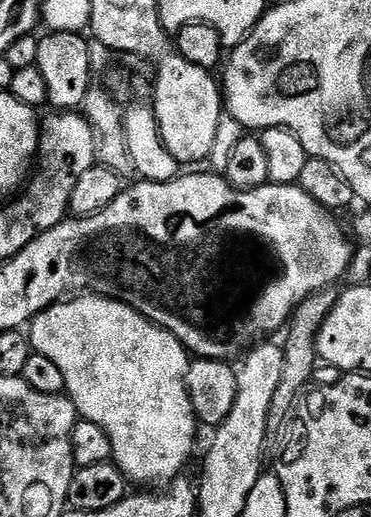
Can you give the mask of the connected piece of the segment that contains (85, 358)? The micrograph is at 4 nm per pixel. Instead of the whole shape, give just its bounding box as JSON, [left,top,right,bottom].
[28,292,196,483]

